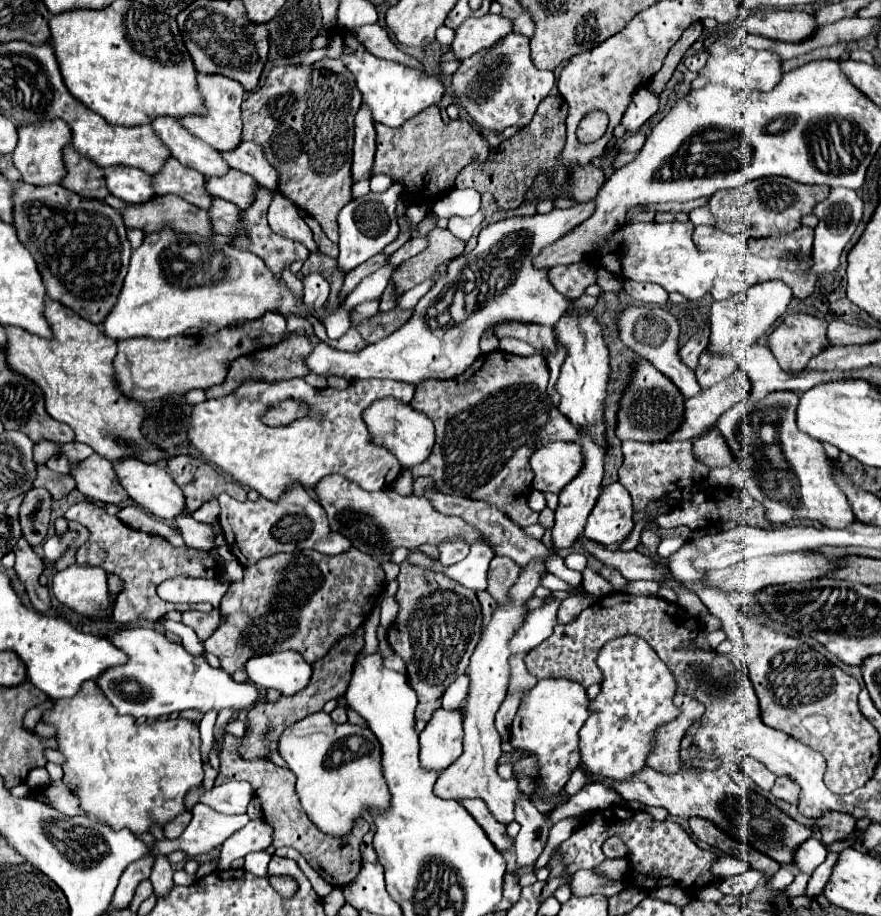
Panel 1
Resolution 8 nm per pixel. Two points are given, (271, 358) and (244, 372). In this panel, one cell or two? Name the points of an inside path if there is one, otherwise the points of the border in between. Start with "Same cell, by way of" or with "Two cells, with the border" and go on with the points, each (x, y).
Same cell, by way of (258, 367)

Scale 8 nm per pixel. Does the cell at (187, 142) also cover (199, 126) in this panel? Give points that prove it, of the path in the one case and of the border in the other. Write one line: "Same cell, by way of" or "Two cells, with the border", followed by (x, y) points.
Two cells, with the border (179, 120), (179, 123), (193, 133), (195, 137), (199, 137), (205, 143), (212, 145), (217, 151), (222, 152)

